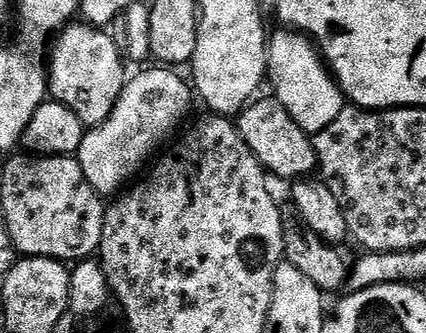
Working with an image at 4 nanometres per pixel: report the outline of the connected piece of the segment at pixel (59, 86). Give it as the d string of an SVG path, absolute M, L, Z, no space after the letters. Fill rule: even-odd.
M72 22L54 40L51 64L46 65L50 99L71 110L84 126L105 122L105 118L113 114L113 106L117 106L117 98L123 93L125 83L125 56L114 35L86 22Z

